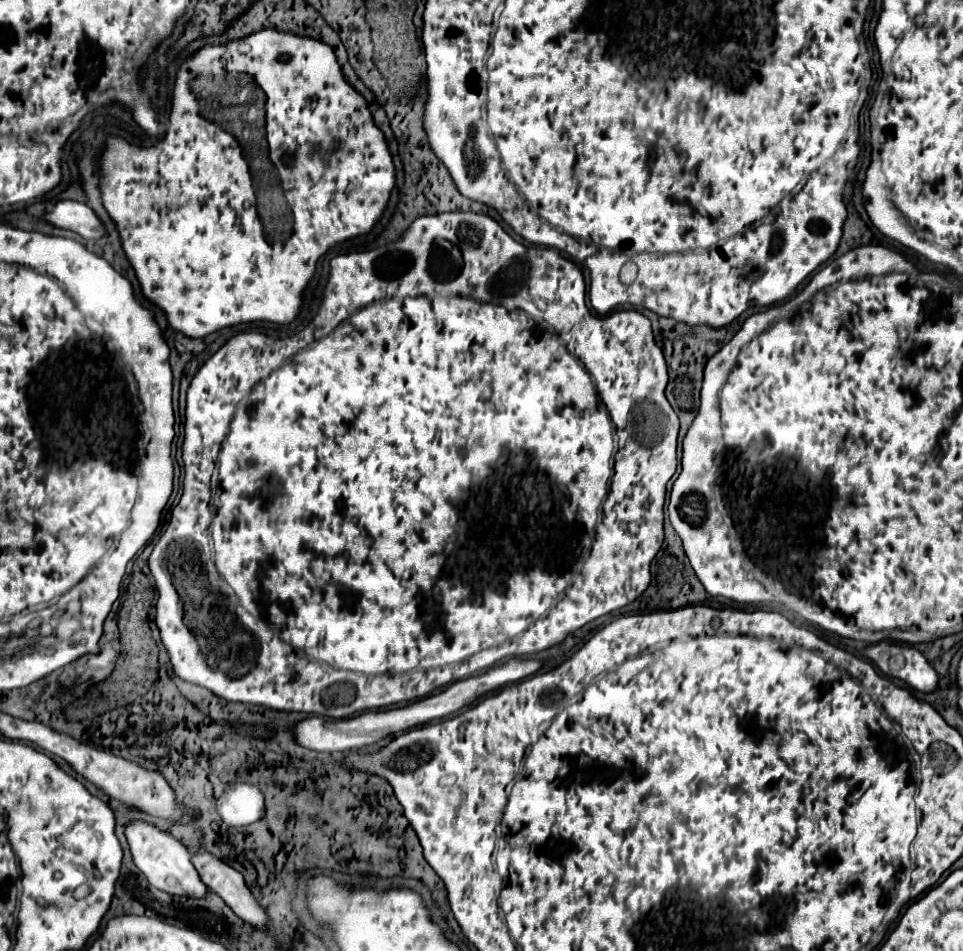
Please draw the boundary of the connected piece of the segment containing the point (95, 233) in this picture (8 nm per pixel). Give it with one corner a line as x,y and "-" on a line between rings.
70,199
58,201
42,219
54,227
80,233
84,239
100,239
104,235
104,225
86,203

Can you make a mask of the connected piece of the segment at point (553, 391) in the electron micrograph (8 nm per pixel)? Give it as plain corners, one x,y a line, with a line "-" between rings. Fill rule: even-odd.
438,213
438,215
424,215
418,217
410,229
404,233
404,237
388,247
364,251
364,253
348,253
338,255
330,261
330,279
324,291
324,301
318,311
318,315
312,319
310,327
306,327
302,333
288,338
273,338
260,333
243,332
228,339
216,355
212,355
204,367
194,375
190,387
188,387
188,405
186,405
186,425
184,425
184,445
182,445
182,457
184,457
184,493
180,497
180,503
172,509
170,523
166,531
160,535
158,543
154,545
152,555
148,557
148,567
150,573
156,581
158,589
158,603
156,603
156,625
160,629
160,639
162,645
166,647
170,655
170,663
174,667
174,673
188,683
206,687
214,695
232,701
232,703
252,703
252,705
262,705
278,711
300,711
300,713
310,713
310,715
324,715
332,719
348,717
364,709
376,709
376,707
388,707
394,703
408,703
416,701
416,697
426,697
454,681
466,679
479,673
489,670
507,659
513,657
525,657
544,651
560,641
564,637
586,623
616,611
620,607
626,607
628,603
636,601
646,587
650,585
650,563
656,557
656,553
662,549
664,543
664,497
666,497
666,483
670,477
676,473
676,439
678,439
678,415
674,413
672,405
668,403
664,389
668,383
668,371
666,371
666,361
660,351
660,347
654,343
652,337
652,325
650,319
644,317
642,313
630,309
630,311
616,311
612,315
596,315
586,307
584,299
584,275
580,267
568,259
564,259
558,251
548,249
548,247
526,247
518,243
508,231
492,217
482,215
482,213
-
612,439
618,439
618,453
614,457
614,473
610,469
610,457
612,457
-
218,465
218,481
216,487
212,487
212,475
-
588,533
594,537
592,549
590,549
590,565
582,565
580,579
576,579
576,549
580,547
578,535
-
556,573
570,573
574,575
572,587
564,591
564,599
556,601
556,587
554,587
554,575
-
224,585
230,585
234,591
238,603
248,611
254,619
258,619
256,625
248,625
240,619
216,619
214,605
218,607
220,615
224,611
232,611
234,605
230,605
224,597

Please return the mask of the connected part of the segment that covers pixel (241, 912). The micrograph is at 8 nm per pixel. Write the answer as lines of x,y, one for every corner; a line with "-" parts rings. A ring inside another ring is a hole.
198,851
192,855
192,865
196,867
202,883
220,895
226,905
246,923
254,925
256,929
268,927
268,917
264,909
256,903
250,889
246,887
242,875
232,869
226,861
214,857
208,851

